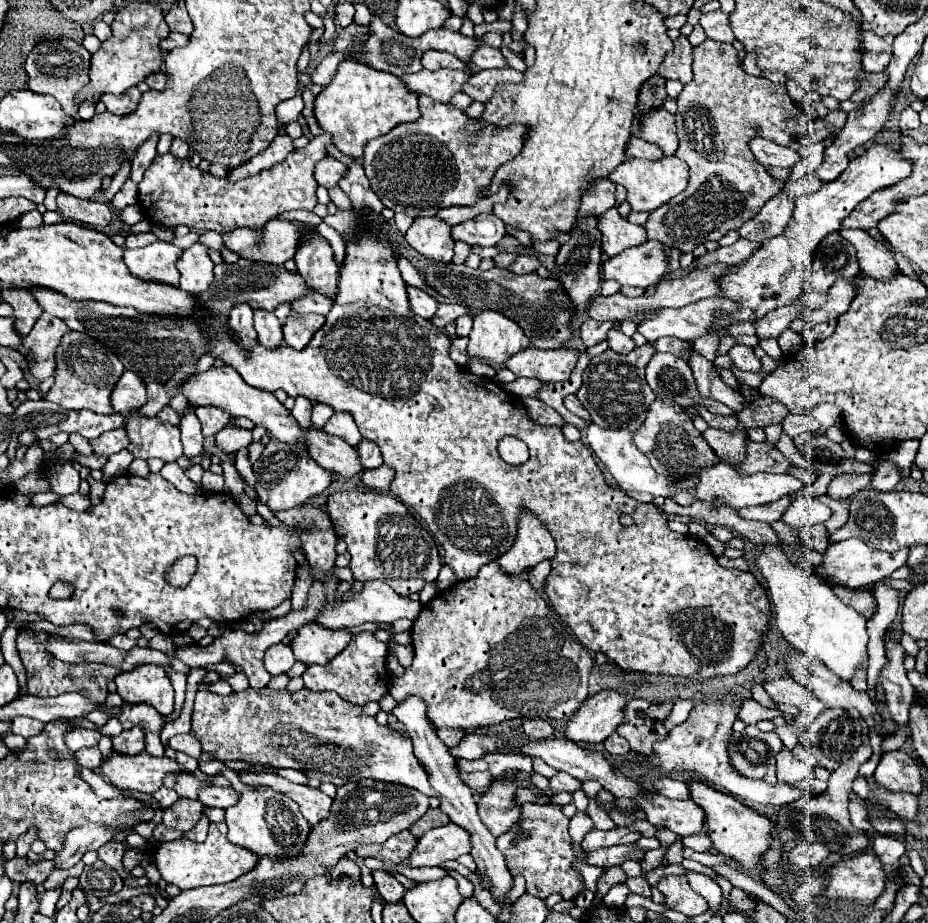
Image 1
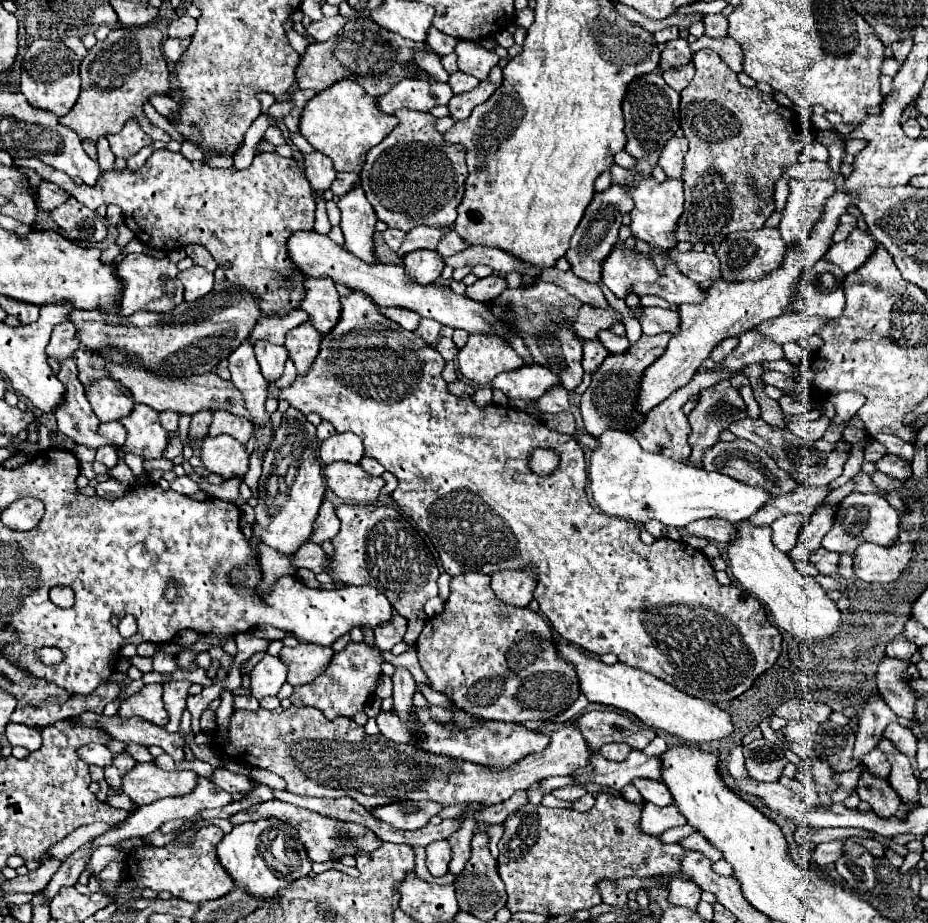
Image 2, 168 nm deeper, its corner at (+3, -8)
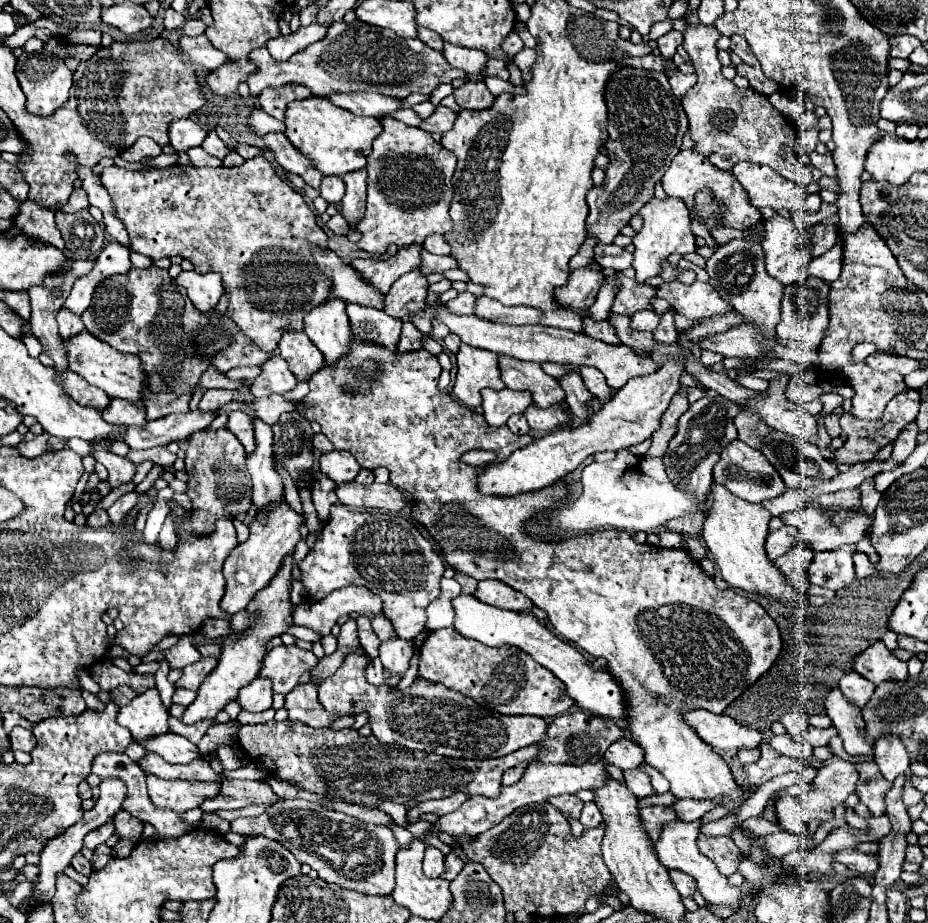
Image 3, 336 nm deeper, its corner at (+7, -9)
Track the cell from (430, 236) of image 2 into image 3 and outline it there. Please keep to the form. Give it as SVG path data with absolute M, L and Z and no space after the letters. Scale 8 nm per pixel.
M414 242L408 248L398 248L398 252L390 258L384 258L384 260L356 258L352 262L352 266L366 280L370 280L382 294L386 294L396 278L400 278L402 274L420 266L420 252L422 252L422 244Z

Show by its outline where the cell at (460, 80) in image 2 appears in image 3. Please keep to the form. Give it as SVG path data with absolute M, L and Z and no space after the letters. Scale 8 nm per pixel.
M472 80L456 88L454 96L458 106L468 110L484 110L484 108L490 108L490 104L494 102L494 96L488 92L484 82L472 82Z

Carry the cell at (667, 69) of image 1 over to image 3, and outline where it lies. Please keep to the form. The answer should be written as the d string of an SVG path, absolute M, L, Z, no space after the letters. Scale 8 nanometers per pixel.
M670 30L668 34L658 38L658 48L664 58L672 58L676 54L676 48L682 44L682 34L676 30Z

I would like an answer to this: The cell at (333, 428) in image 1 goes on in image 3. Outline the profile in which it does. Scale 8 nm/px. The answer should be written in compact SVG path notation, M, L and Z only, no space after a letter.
M330 450L320 456L320 470L334 482L348 482L356 478L360 464L346 450Z

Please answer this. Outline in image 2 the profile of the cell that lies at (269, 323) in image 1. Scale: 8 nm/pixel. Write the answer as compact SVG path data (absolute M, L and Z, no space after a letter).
M256 343L254 351L266 381L278 381L284 373L284 363L288 359L286 347L278 347L272 343Z

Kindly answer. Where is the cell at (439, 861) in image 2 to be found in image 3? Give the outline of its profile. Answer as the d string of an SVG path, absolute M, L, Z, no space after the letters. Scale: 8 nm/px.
M428 846L424 856L424 874L430 878L438 878L442 872L444 872L444 854L438 848Z

